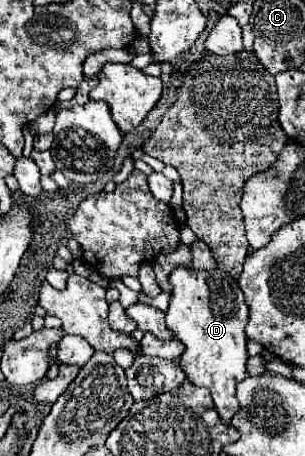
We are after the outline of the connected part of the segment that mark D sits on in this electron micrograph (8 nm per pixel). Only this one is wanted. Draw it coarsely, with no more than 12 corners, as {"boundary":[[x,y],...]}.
{"boundary":[[176,268],[166,326],[180,368],[238,412],[250,310],[221,270]]}

